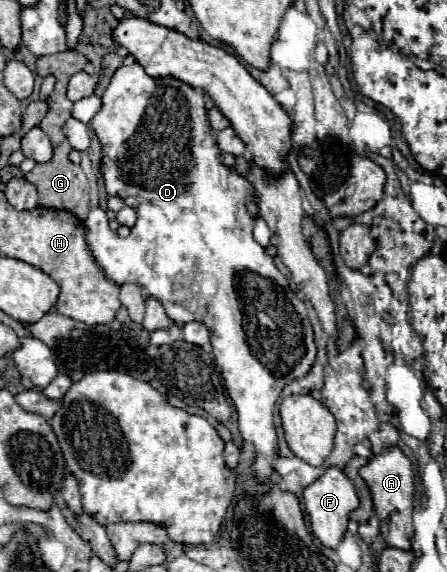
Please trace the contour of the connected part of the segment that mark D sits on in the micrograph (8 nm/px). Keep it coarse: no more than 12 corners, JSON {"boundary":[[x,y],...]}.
{"boundary":[[114,72],[92,130],[108,196],[86,244],[174,322],[211,334],[242,438],[316,344],[252,238],[202,92]]}

